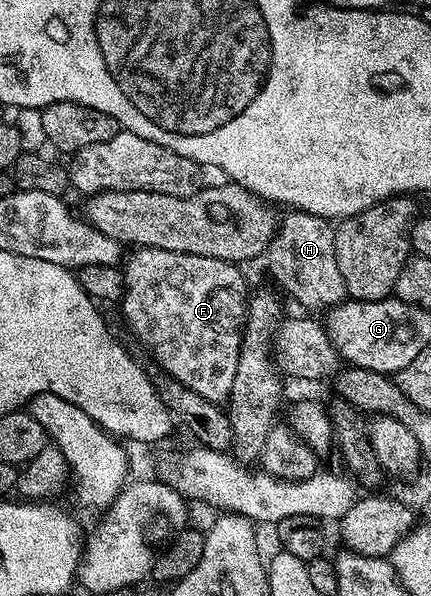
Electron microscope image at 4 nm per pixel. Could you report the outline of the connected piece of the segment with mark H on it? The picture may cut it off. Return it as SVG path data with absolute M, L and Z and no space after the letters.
M292 210L287 214L289 216L285 220L283 217L282 227L266 253L266 260L277 268L277 282L312 314L316 314L319 308L331 310L344 303L348 291L346 282L342 282L342 270L338 270L335 227L309 212Z

